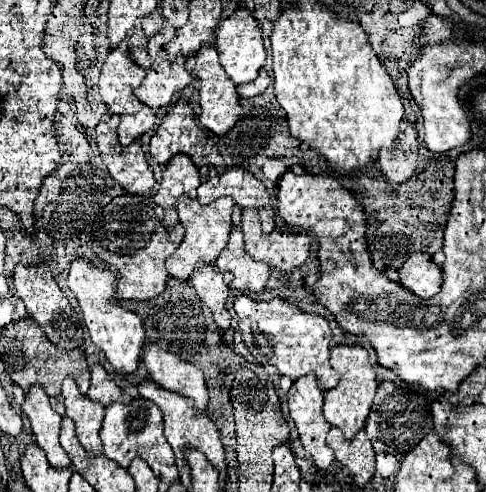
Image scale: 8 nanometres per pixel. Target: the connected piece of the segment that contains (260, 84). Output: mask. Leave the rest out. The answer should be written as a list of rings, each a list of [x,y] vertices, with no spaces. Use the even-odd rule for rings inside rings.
[[[260,69],[260,71],[258,71],[258,77],[256,77],[254,81],[244,83],[244,85],[238,85],[238,95],[240,95],[240,97],[256,97],[256,95],[260,95],[260,93],[266,91],[268,83],[270,83],[268,73],[266,73],[264,69]]]

